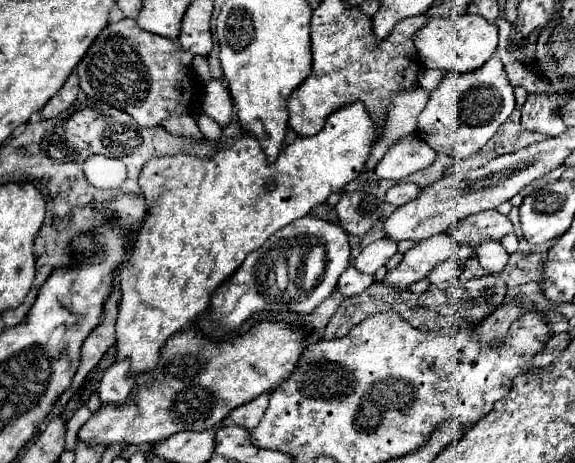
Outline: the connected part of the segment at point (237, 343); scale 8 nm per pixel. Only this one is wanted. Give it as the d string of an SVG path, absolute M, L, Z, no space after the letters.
M259 322L259 324L255 324L249 332L245 332L245 334L239 336L239 338L233 338L233 340L229 340L229 342L213 342L213 340L207 340L207 338L199 336L199 334L193 332L193 330L177 332L177 334L171 336L171 338L165 342L165 346L161 348L161 356L159 356L157 368L153 368L151 374L149 374L149 372L141 372L141 374L135 376L133 396L129 396L123 404L101 404L101 408L81 426L81 430L79 430L79 442L87 444L87 446L97 446L97 444L101 444L101 446L111 446L111 444L125 444L125 446L129 446L129 444L159 444L159 442L163 442L165 438L173 436L175 432L183 432L183 430L203 432L203 430L207 430L207 428L211 428L211 426L215 426L215 424L221 424L221 420L223 420L233 408L237 408L237 406L241 406L241 404L245 404L245 402L251 402L255 396L259 396L259 394L263 394L263 392L271 392L271 390L275 388L275 384L281 384L281 382L293 372L293 368L295 368L295 364L297 364L297 360L299 360L303 348L305 348L305 338L299 334L299 328L289 326L289 324L283 324L283 322Z

